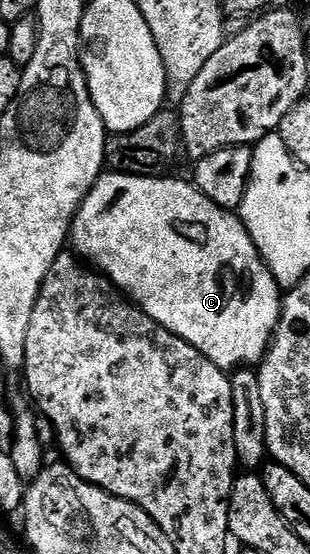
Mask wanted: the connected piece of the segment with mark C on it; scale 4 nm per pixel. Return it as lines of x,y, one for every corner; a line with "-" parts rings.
115,172
101,174
72,218
72,227
70,229
71,249
85,263
91,264
104,277
111,280
121,294
135,302
159,326
166,328
171,334
176,334
182,340
186,340
194,348
198,348
198,352
202,352
202,356
206,356
206,360
213,362
220,370
232,372
235,366
248,366
251,362
253,364
259,363
264,355
267,354
269,346
272,345
272,335
276,333
276,326
280,323
282,288
274,280
268,265
260,258
258,248
254,244
250,232
244,226
244,221
240,219
239,213
223,210
218,204
214,204
214,200
210,200
191,181
185,180
183,182
180,178
168,177
117,174

